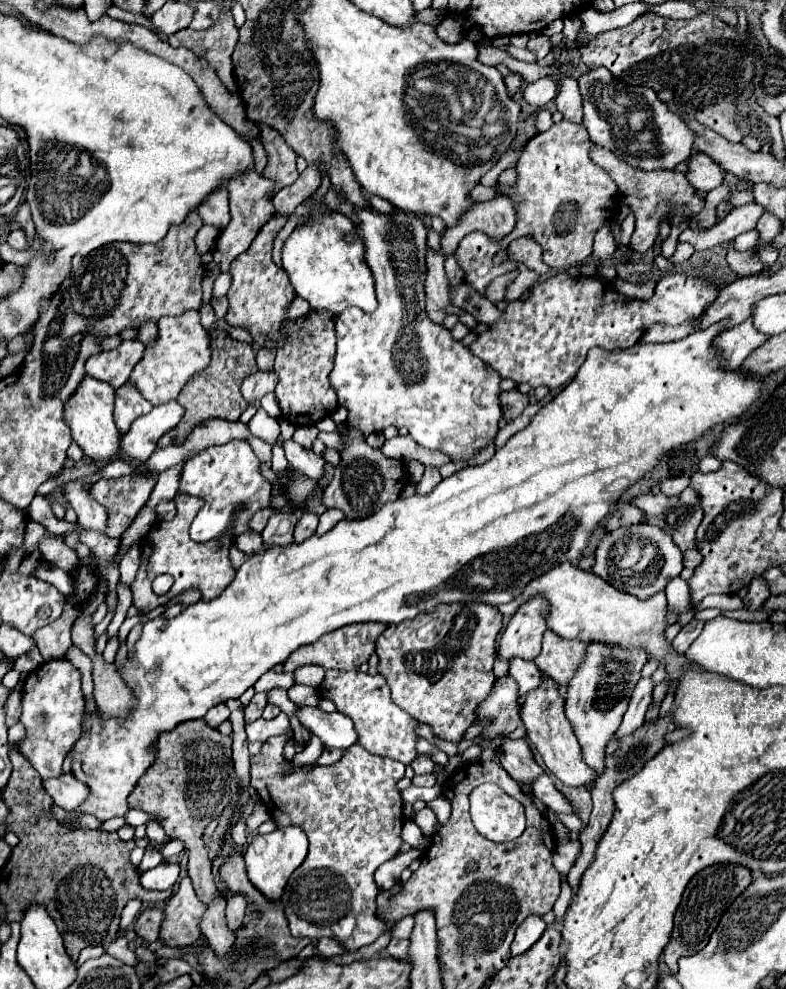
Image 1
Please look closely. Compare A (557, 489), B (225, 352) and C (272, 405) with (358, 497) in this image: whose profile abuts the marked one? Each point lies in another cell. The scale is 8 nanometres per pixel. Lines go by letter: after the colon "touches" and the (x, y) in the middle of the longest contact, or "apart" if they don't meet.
A: touches (374, 513)
B: apart
C: apart

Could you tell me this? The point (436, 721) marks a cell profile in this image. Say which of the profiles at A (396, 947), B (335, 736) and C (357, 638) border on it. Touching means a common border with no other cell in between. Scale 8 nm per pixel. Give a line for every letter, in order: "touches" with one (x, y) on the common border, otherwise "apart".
A: apart
B: apart
C: touches (378, 637)

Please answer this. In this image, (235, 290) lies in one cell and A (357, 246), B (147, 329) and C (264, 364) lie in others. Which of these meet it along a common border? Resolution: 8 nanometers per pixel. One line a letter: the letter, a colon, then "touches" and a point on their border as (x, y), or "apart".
A: touches (289, 281)
B: apart
C: touches (270, 348)

